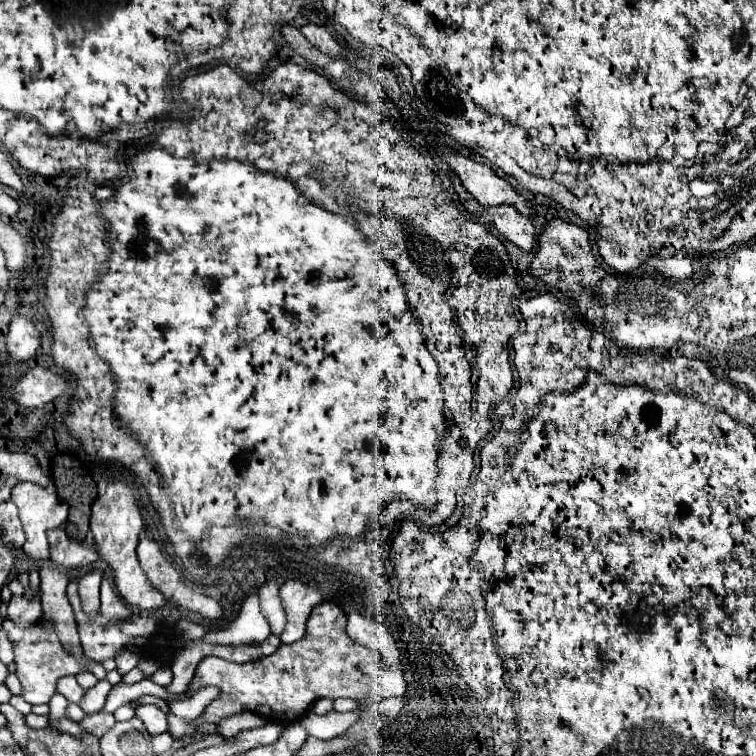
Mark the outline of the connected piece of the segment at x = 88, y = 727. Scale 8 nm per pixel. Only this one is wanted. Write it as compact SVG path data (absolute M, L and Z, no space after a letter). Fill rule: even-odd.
M93 713L93 715L87 715L79 725L87 733L107 733L107 729L115 725L115 717L109 713Z

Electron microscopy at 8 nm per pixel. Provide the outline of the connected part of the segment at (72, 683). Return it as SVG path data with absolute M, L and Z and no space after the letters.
M69 675L61 677L58 682L59 685L66 685L66 689L59 689L63 695L66 695L66 699L70 703L79 704L79 701L83 699L83 695L85 695L85 691L83 691L83 689L81 689L81 685L77 683L75 676Z

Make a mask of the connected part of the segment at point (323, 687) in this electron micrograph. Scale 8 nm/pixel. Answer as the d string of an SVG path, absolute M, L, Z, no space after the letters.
M319 603L311 611L307 619L307 631L305 637L291 643L281 645L273 655L263 657L253 663L231 663L221 657L205 657L193 675L193 681L189 683L189 695L195 695L199 689L211 685L219 687L219 697L211 701L205 711L197 719L181 719L173 713L167 713L169 729L173 739L183 739L185 735L195 735L195 729L203 723L215 723L219 725L221 719L231 717L235 713L257 713L269 723L293 723L301 719L315 701L319 699L337 699L337 697L349 697L349 699L377 699L377 703L391 697L381 697L379 689L373 685L373 679L369 675L369 661L371 655L377 653L369 647L363 647L355 643L347 631L347 617L341 607L335 603Z

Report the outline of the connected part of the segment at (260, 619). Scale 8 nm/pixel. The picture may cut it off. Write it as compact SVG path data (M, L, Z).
M255 591L243 601L237 619L233 619L233 623L227 629L211 631L203 639L215 641L219 645L241 645L251 641L263 641L269 633L269 623L261 613L259 593Z

